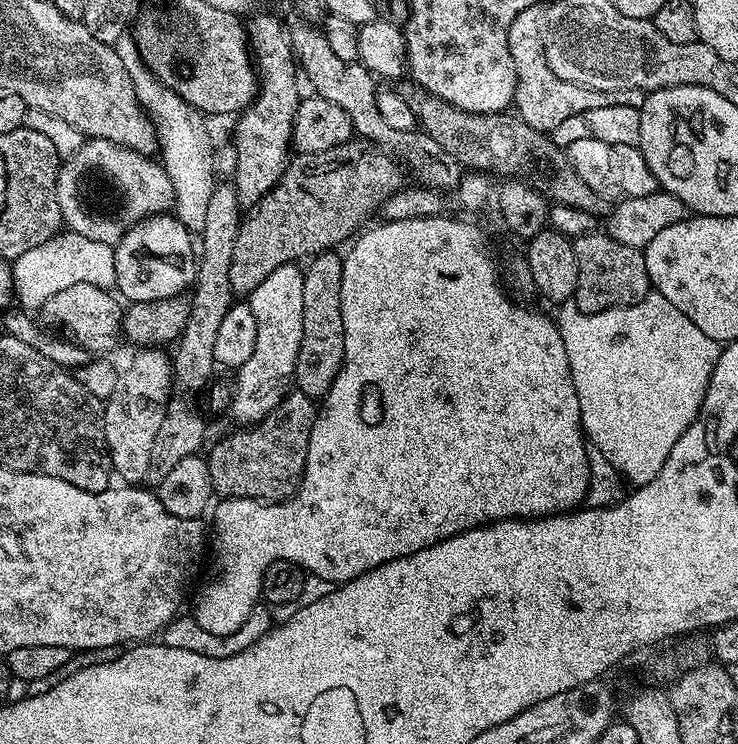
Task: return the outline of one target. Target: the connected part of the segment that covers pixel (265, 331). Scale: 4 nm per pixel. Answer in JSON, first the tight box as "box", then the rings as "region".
{"box":[230,263,304,426],"region":[[[299,263],[278,266],[266,274],[247,297],[246,303],[258,322],[258,339],[250,359],[235,369],[236,385],[230,388],[230,413],[237,425],[251,426],[274,411],[294,384],[298,346],[302,346],[302,282],[304,274]]]}

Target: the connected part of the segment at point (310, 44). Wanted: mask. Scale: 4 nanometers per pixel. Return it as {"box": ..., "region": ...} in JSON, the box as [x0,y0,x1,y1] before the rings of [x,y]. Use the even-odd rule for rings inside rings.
{"box":[286,18,462,190],"region":[[[292,18],[292,21],[287,21],[286,31],[288,41],[292,43],[292,53],[296,56],[299,71],[303,75],[304,72],[308,75],[309,82],[316,87],[313,88],[315,95],[342,106],[350,114],[353,129],[363,139],[371,140],[373,144],[378,144],[385,150],[391,150],[401,157],[404,155],[408,159],[409,166],[420,175],[421,185],[433,190],[445,190],[444,188],[452,190],[459,185],[462,179],[460,165],[449,158],[442,150],[442,146],[438,146],[438,142],[434,142],[434,138],[430,138],[427,132],[423,130],[403,132],[386,126],[386,118],[382,118],[376,105],[377,81],[363,64],[342,62],[342,58],[338,58],[338,54],[330,50],[330,42],[326,42],[323,31],[309,24],[307,20]]]}

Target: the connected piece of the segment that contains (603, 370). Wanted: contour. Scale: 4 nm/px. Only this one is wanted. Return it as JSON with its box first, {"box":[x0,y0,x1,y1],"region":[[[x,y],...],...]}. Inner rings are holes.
{"box":[555,290,722,485],"region":[[[655,290],[625,308],[583,312],[574,302],[565,302],[559,305],[558,312],[560,316],[555,317],[555,322],[566,346],[585,437],[591,447],[606,454],[606,462],[610,462],[629,485],[650,483],[658,470],[662,470],[666,458],[670,458],[674,442],[678,442],[678,438],[682,438],[685,430],[696,421],[722,351],[721,341],[710,338],[710,334],[702,334],[682,310],[666,302],[666,298]]]}

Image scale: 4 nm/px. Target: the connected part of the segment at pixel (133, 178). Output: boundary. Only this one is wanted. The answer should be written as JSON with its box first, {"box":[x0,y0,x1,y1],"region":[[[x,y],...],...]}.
{"box":[58,139,175,246],"region":[[[85,139],[80,149],[67,157],[60,166],[58,206],[61,221],[66,225],[67,231],[94,238],[94,242],[106,242],[115,246],[135,224],[148,219],[149,216],[167,213],[175,202],[174,186],[170,186],[170,178],[163,163],[109,140]]]}

